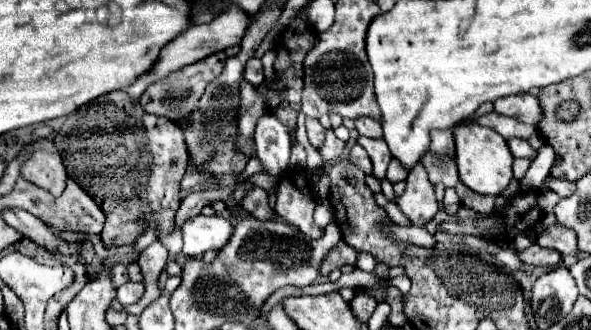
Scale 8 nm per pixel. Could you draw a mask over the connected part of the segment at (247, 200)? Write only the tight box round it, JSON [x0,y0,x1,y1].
[240,188,278,220]

